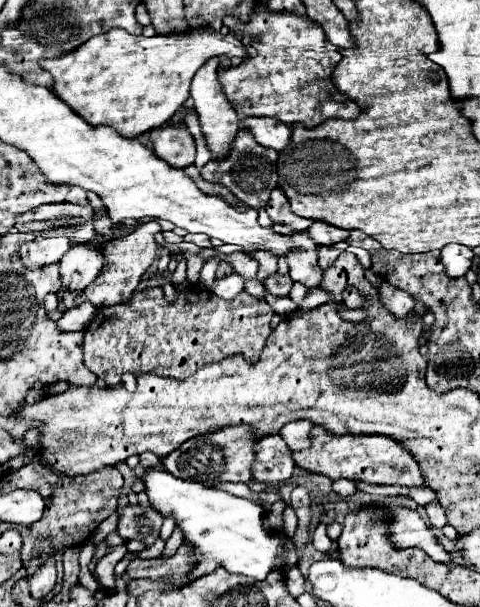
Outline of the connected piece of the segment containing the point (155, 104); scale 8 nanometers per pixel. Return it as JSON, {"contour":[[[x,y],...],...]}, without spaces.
{"contour":[[[190,27],[188,31],[184,33],[168,33],[168,35],[156,35],[156,37],[144,37],[144,35],[130,35],[128,31],[124,29],[110,29],[108,33],[102,33],[102,35],[94,35],[92,39],[88,39],[86,43],[82,43],[78,49],[66,53],[64,57],[58,57],[58,59],[40,59],[40,67],[46,69],[52,77],[54,77],[54,93],[66,101],[82,119],[86,119],[90,125],[108,125],[108,127],[114,127],[120,135],[124,137],[136,137],[148,129],[154,129],[162,123],[166,123],[184,103],[186,99],[190,97],[190,81],[194,77],[194,73],[212,57],[240,57],[244,59],[246,57],[246,47],[242,43],[232,43],[232,35],[222,35],[218,31],[212,31],[210,27]]]}

